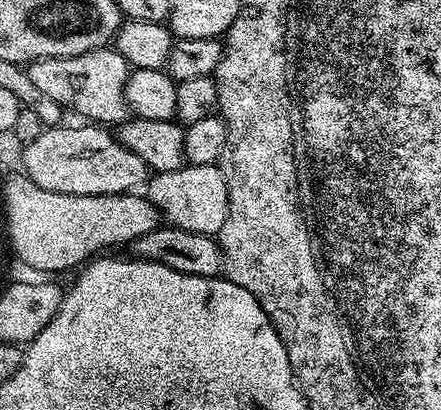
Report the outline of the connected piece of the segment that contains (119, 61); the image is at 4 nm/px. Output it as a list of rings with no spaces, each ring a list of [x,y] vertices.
[[[102,48],[83,52],[83,56],[40,58],[28,63],[27,71],[35,87],[43,96],[55,100],[66,111],[82,114],[93,124],[120,124],[130,117],[125,99],[125,85],[131,73],[129,61],[116,48]]]

